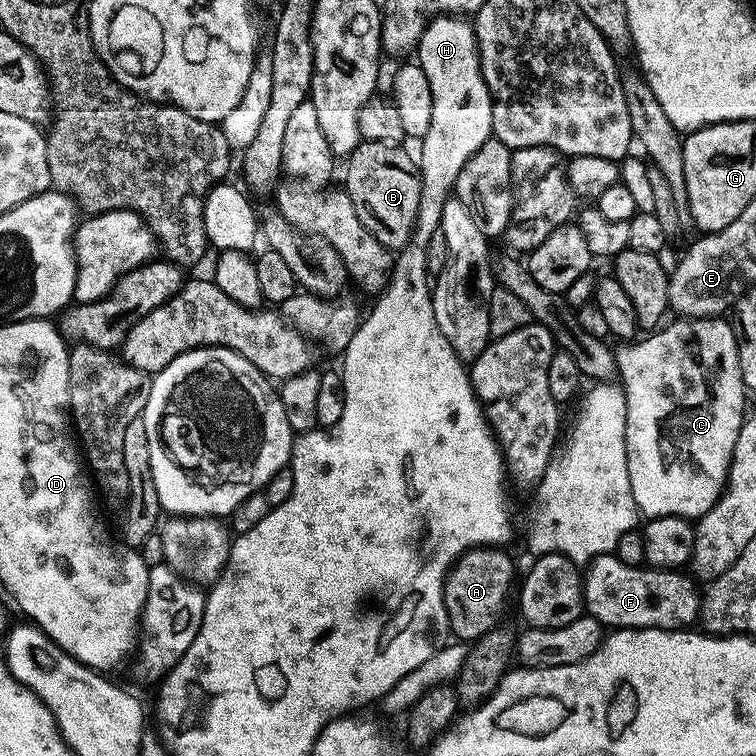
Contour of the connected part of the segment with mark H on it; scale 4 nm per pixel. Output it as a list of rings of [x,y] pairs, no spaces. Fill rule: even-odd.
[[[439,15],[427,23],[419,44],[415,47],[415,59],[420,69],[426,74],[426,82],[430,82],[430,130],[419,141],[418,171],[420,173],[420,197],[418,198],[418,214],[416,215],[415,243],[427,244],[430,236],[440,227],[442,210],[453,195],[456,179],[469,158],[492,136],[492,96],[488,93],[486,82],[482,78],[480,56],[476,53],[476,34],[473,25],[467,19],[455,15]]]

